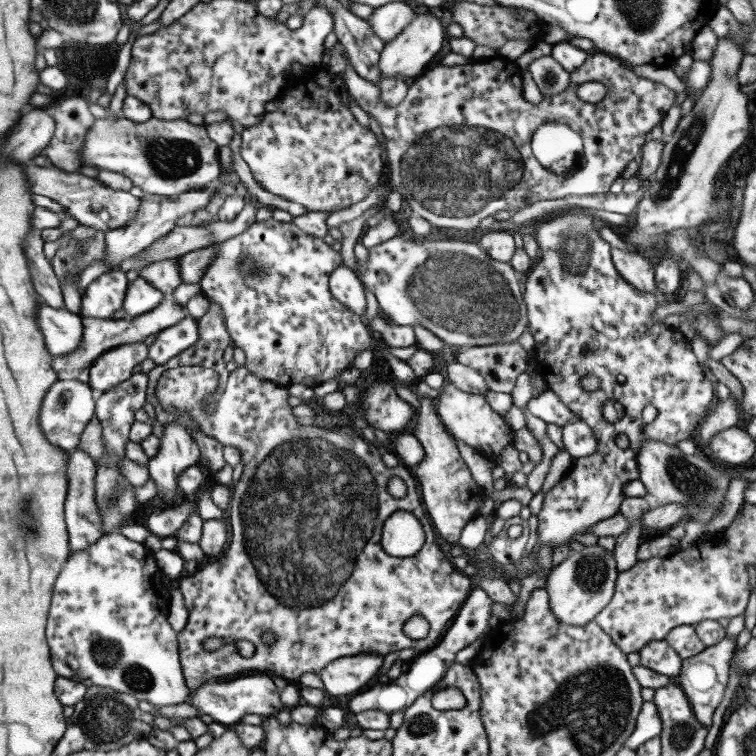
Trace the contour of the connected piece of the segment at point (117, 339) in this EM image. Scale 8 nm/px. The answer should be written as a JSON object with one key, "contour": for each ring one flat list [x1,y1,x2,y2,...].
{"contour":[[171,295,165,296,163,301,156,306,154,310,145,312,144,314,130,317,128,319,96,319,96,318,82,318,82,324,84,325,83,339,76,350,73,350,70,354,65,356,53,356,53,369,58,372,61,370,72,370,73,368,85,369,106,351,110,351,111,348,121,347,125,344,132,344,142,342,148,336,152,334,158,334,161,330,168,328,180,322,182,319,190,316,184,306,180,306,175,303]]}

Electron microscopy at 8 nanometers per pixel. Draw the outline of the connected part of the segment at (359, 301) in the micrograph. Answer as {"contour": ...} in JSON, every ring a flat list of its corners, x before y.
{"contour":[[340,265,332,271,329,289,344,306,364,319,366,310,366,292,359,276,347,266]]}

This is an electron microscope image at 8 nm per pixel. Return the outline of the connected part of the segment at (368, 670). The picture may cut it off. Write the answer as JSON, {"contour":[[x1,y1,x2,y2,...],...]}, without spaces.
{"contour":[[362,654,342,657,325,666,318,676,324,683,325,693,336,696,353,696,366,688,372,676,384,664,384,655]]}

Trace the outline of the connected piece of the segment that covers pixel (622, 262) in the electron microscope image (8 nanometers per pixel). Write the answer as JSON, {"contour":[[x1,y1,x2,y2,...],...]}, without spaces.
{"contour":[[612,247,611,259,618,274,634,288,652,293,657,289,655,270,640,251,625,252]]}

